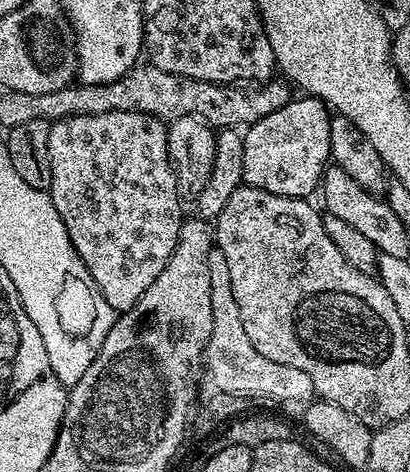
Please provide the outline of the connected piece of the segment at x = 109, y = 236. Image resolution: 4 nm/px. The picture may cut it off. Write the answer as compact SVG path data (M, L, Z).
M113 111L112 113L96 113L95 115L69 115L66 119L56 119L51 122L50 136L48 137L48 157L52 161L52 181L50 182L49 196L52 205L56 205L56 213L60 213L60 221L64 221L64 229L68 229L68 237L86 267L86 274L98 292L112 305L115 313L132 309L140 297L144 297L144 289L160 277L160 269L168 265L172 253L178 244L178 234L184 222L182 215L183 200L178 194L176 173L170 164L168 153L167 124L163 120L155 119L153 115L145 115L139 111Z

